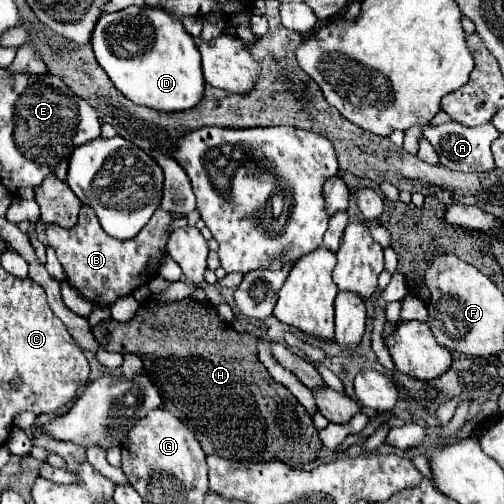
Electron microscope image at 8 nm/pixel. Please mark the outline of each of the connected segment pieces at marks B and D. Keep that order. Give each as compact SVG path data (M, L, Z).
M81 206L79 220L73 228L61 228L57 224L47 224L45 234L49 244L55 248L59 262L65 270L69 286L73 286L85 300L97 306L113 306L119 298L133 294L133 290L147 284L157 276L161 260L165 258L167 228L173 218L169 212L157 208L147 226L131 240L117 240L101 230L101 224L89 206Z
M129 6L101 16L91 36L93 52L119 92L131 102L163 112L193 108L205 90L201 58L181 20L163 8Z

